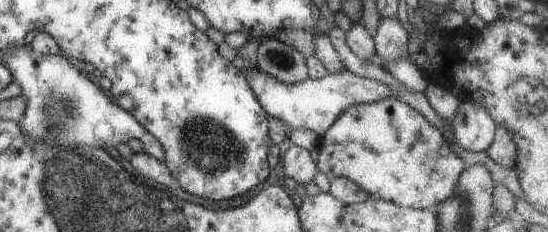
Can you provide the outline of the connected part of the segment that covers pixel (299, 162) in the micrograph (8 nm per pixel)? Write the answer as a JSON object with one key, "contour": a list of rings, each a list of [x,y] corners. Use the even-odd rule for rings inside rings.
{"contour":[[[297,145],[284,152],[281,167],[281,173],[285,174],[285,177],[289,176],[304,186],[314,180],[319,172],[313,154]]]}

